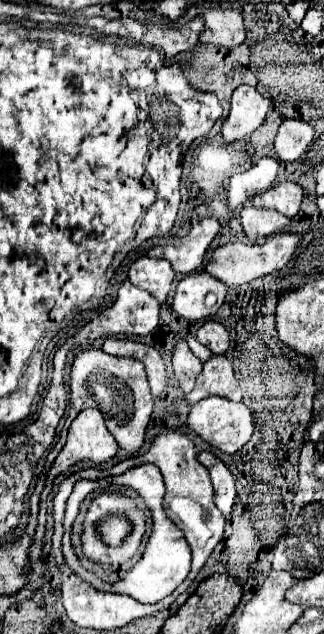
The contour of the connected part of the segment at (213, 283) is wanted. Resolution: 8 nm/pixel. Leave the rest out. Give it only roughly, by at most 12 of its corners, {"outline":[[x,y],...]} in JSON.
{"outline":[[207,272],[177,282],[173,310],[191,322],[213,316],[227,286]]}

